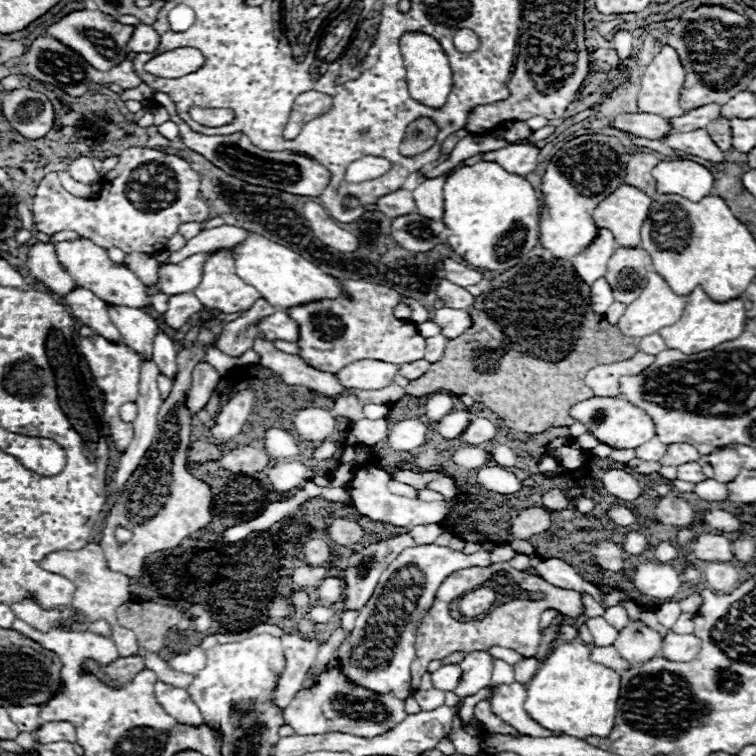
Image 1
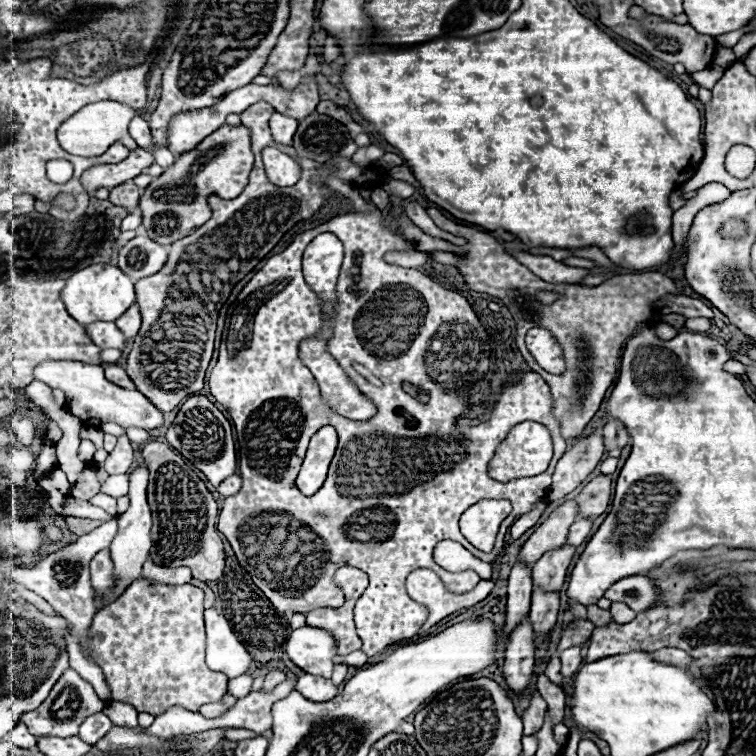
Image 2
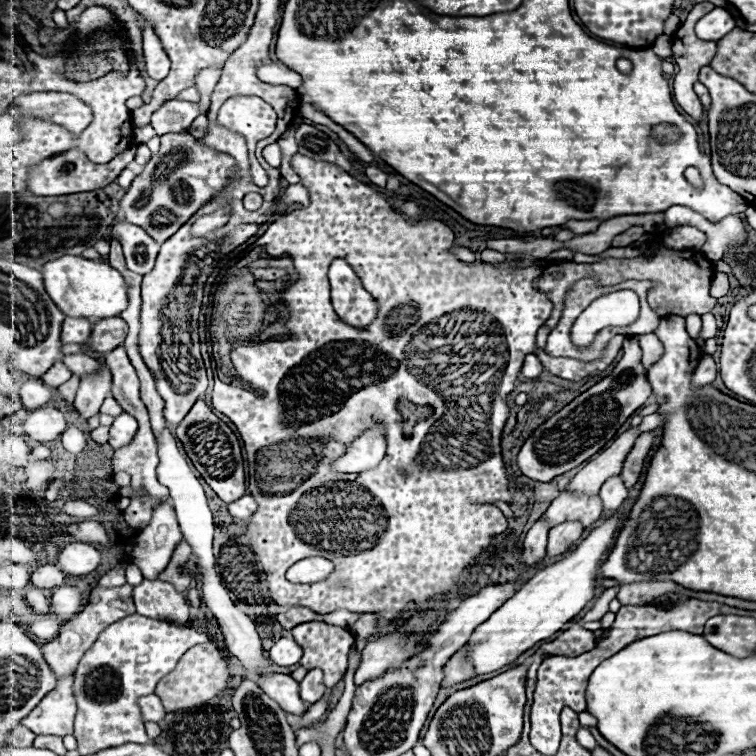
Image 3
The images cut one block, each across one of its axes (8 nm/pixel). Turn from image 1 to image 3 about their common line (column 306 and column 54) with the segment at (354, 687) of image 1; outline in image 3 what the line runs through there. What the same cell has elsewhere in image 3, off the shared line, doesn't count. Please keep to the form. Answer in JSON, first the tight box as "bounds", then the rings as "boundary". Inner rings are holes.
{"bounds":[20,676,74,736],"boundary":[[[64,676],[20,724],[36,735],[68,736],[74,732],[74,714],[74,676]]]}

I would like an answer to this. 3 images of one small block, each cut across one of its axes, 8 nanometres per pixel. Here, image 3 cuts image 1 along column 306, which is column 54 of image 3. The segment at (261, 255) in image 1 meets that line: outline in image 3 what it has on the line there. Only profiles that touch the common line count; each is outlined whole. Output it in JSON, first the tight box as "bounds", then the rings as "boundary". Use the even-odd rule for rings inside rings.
{"bounds":[42,256,128,320],"boundary":[[[62,256],[42,266],[44,286],[54,304],[72,318],[102,320],[120,316],[128,306],[128,288],[124,276],[106,262],[86,260],[82,256]]]}

